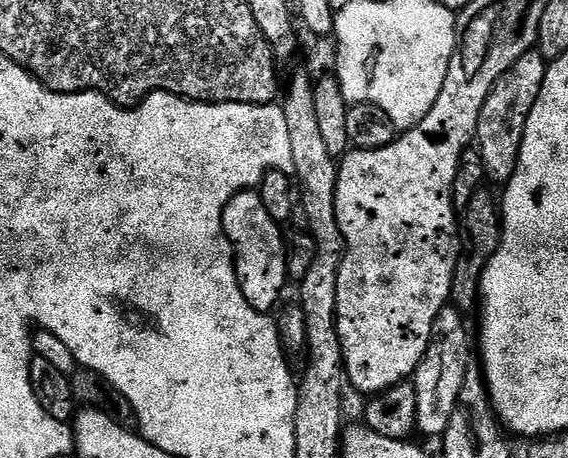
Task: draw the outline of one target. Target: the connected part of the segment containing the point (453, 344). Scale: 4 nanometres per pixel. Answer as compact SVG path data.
M448 304L441 312L437 312L437 320L433 320L431 343L428 344L425 356L413 375L417 392L417 430L420 435L444 434L449 420L453 417L458 396L461 395L466 369L473 363L471 338L467 335L467 326L463 323L463 318L464 315L460 311Z

